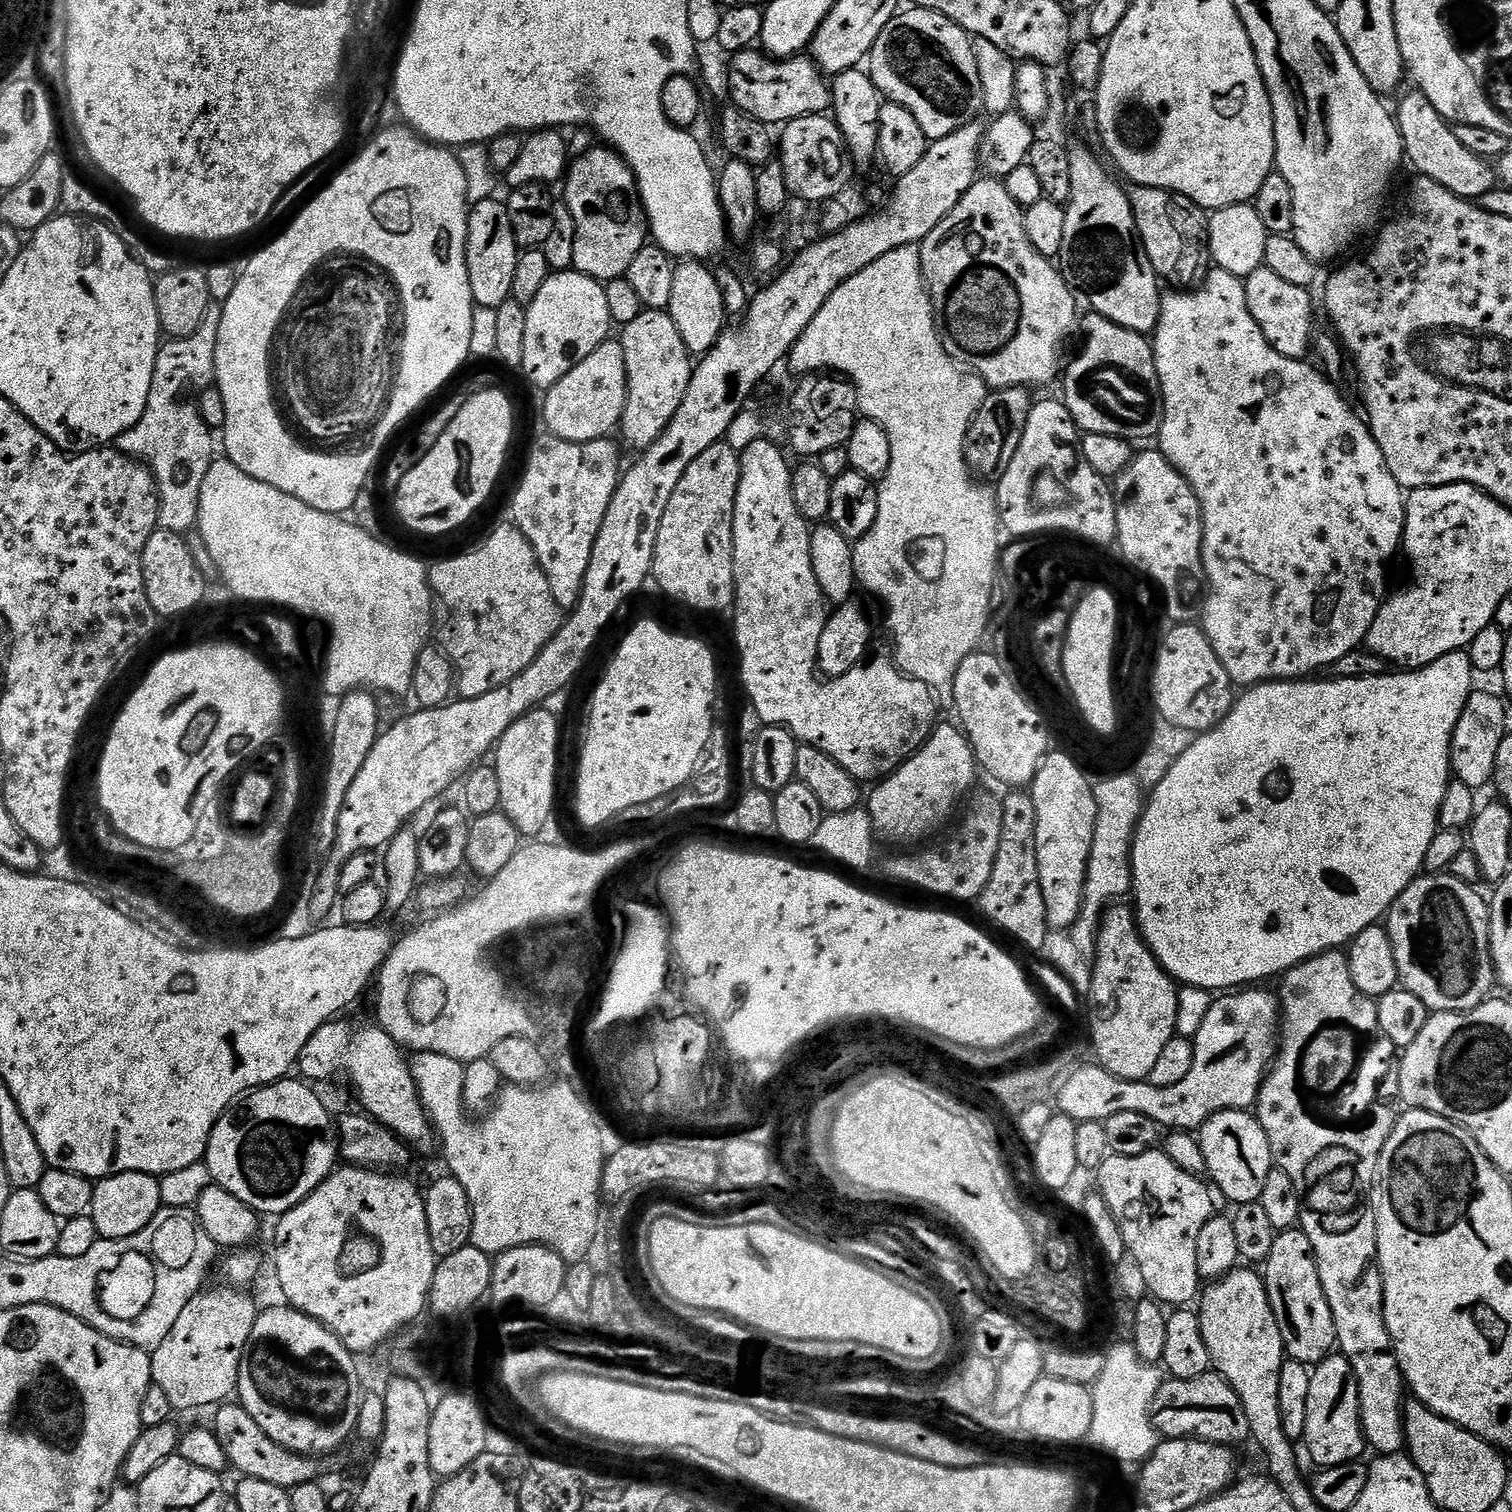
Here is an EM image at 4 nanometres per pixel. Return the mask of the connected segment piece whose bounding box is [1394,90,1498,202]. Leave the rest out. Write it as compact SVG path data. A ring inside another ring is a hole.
M1419 90L1411 91L1394 108L1407 163L1412 163L1419 175L1428 176L1434 182L1446 186L1446 190L1450 190L1455 196L1460 196L1463 200L1479 201L1481 196L1497 187L1497 169L1478 154L1466 150L1466 146L1462 146L1462 142L1454 138L1452 124L1440 117L1439 110L1430 102L1430 98L1426 98Z

